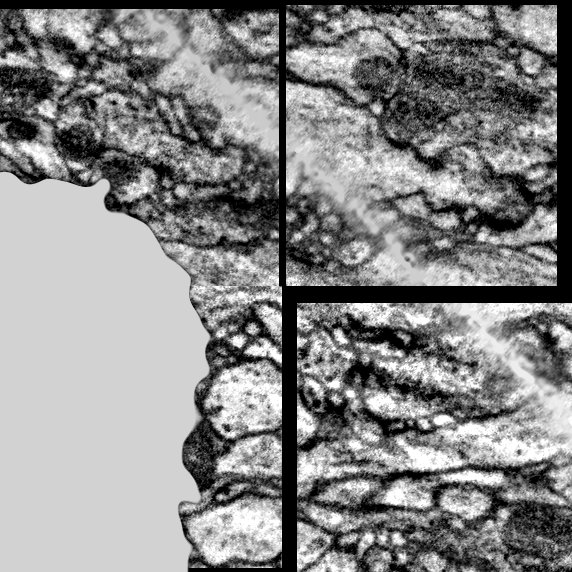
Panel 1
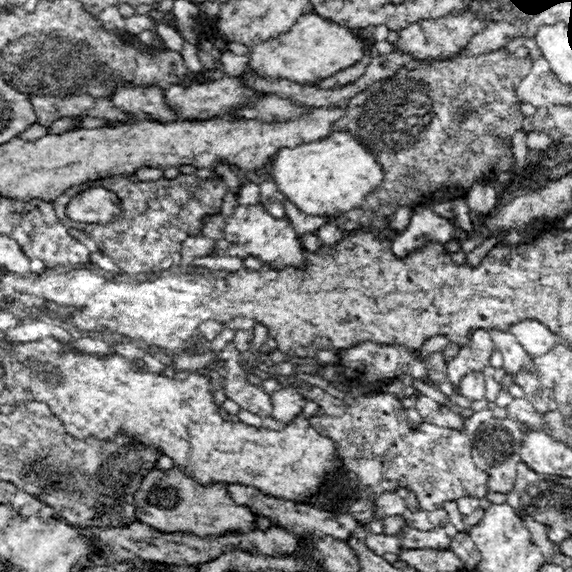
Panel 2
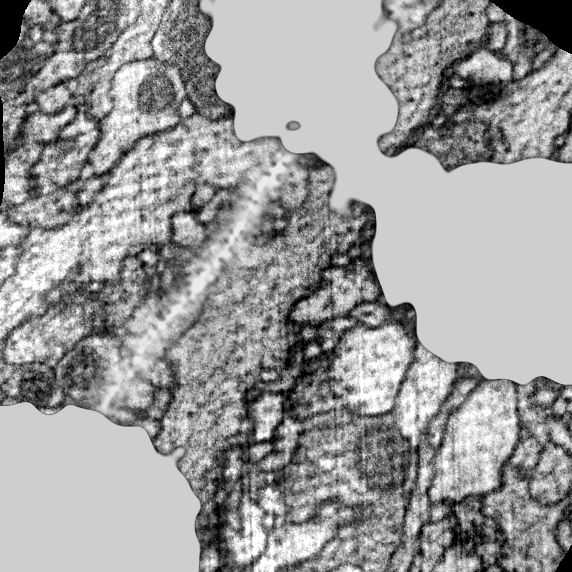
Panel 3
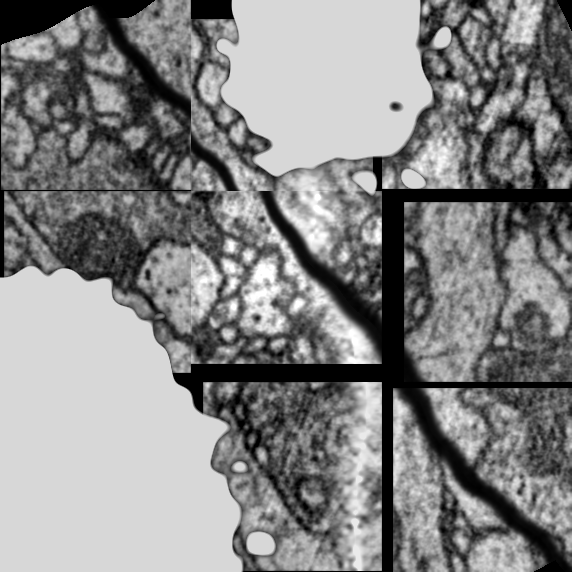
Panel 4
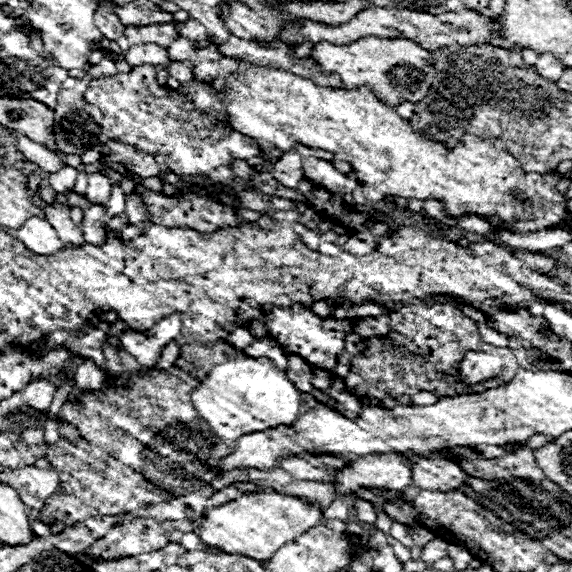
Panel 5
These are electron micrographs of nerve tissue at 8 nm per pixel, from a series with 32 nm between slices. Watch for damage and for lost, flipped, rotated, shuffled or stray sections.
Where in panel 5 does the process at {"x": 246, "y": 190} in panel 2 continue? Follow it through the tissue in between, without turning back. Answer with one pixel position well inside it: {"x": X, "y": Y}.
{"x": 322, "y": 379}

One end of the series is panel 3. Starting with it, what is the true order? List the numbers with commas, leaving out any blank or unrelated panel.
3, 1, 4, 5, 2

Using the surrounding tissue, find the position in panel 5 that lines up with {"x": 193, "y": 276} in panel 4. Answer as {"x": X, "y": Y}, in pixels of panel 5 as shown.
{"x": 252, "y": 384}

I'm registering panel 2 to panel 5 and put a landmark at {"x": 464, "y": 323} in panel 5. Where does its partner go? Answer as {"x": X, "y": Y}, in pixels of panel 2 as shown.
{"x": 108, "y": 249}

